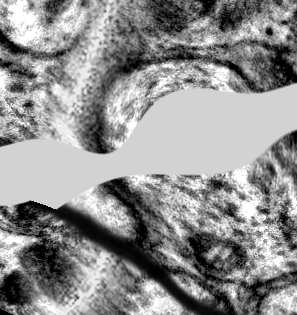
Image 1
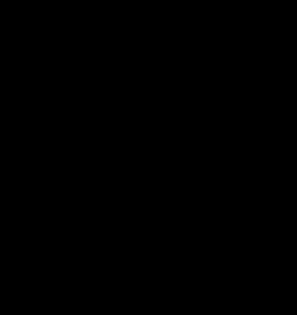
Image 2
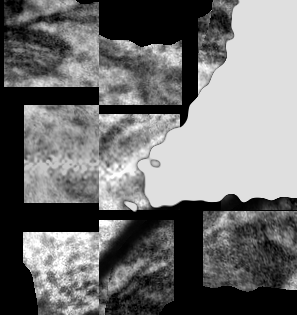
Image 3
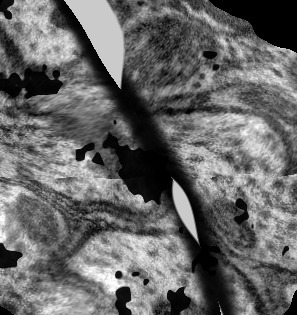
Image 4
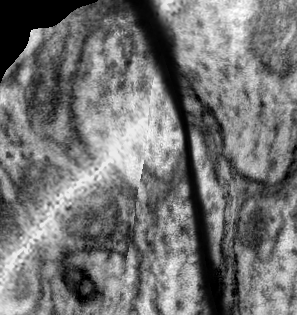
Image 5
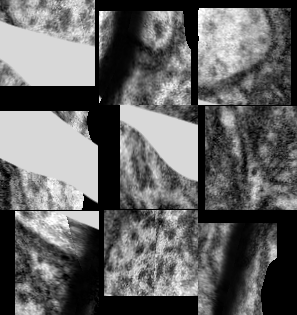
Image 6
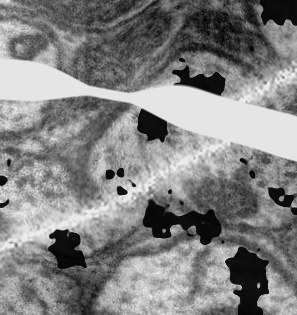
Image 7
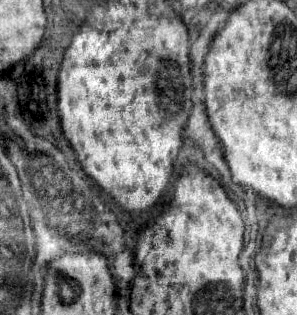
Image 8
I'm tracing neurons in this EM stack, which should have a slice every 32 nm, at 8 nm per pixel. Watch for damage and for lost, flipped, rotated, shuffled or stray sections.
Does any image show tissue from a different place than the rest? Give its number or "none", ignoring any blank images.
none

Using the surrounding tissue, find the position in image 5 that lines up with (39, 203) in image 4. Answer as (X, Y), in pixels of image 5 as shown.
(242, 233)

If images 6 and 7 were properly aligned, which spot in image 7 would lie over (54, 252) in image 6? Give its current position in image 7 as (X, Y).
(99, 131)

